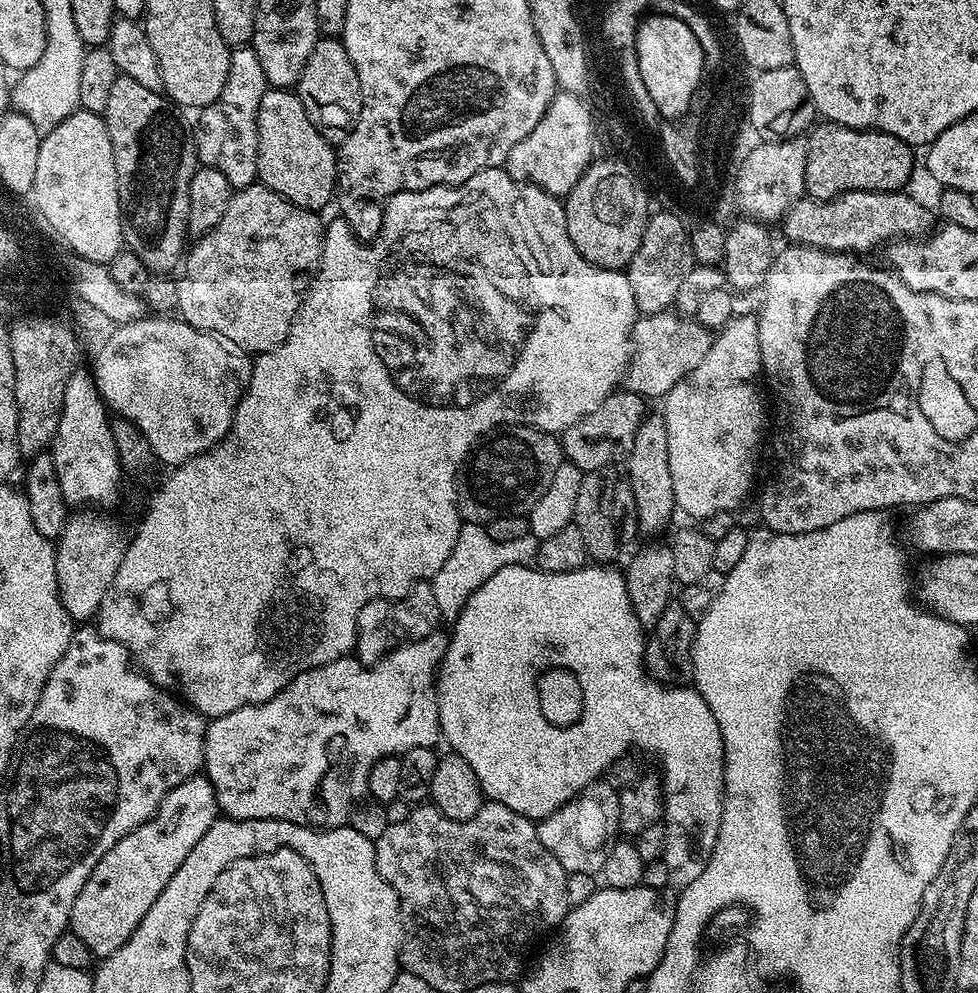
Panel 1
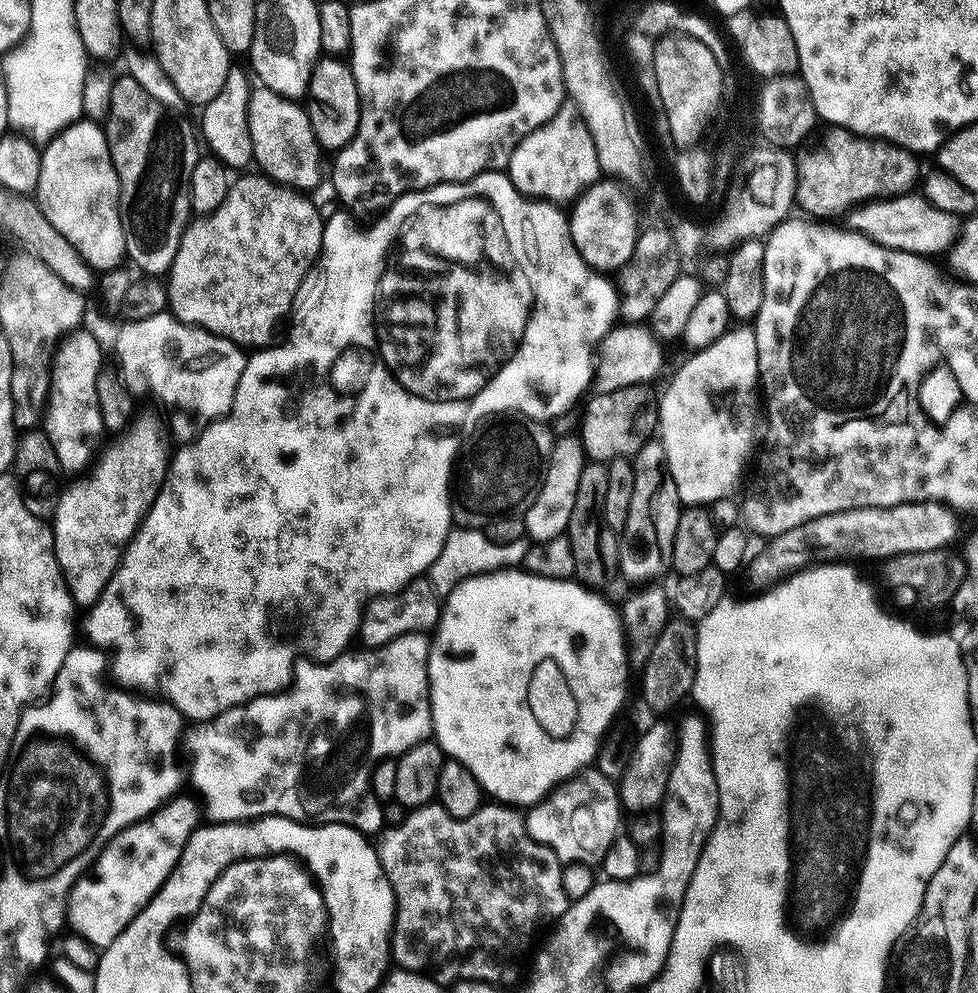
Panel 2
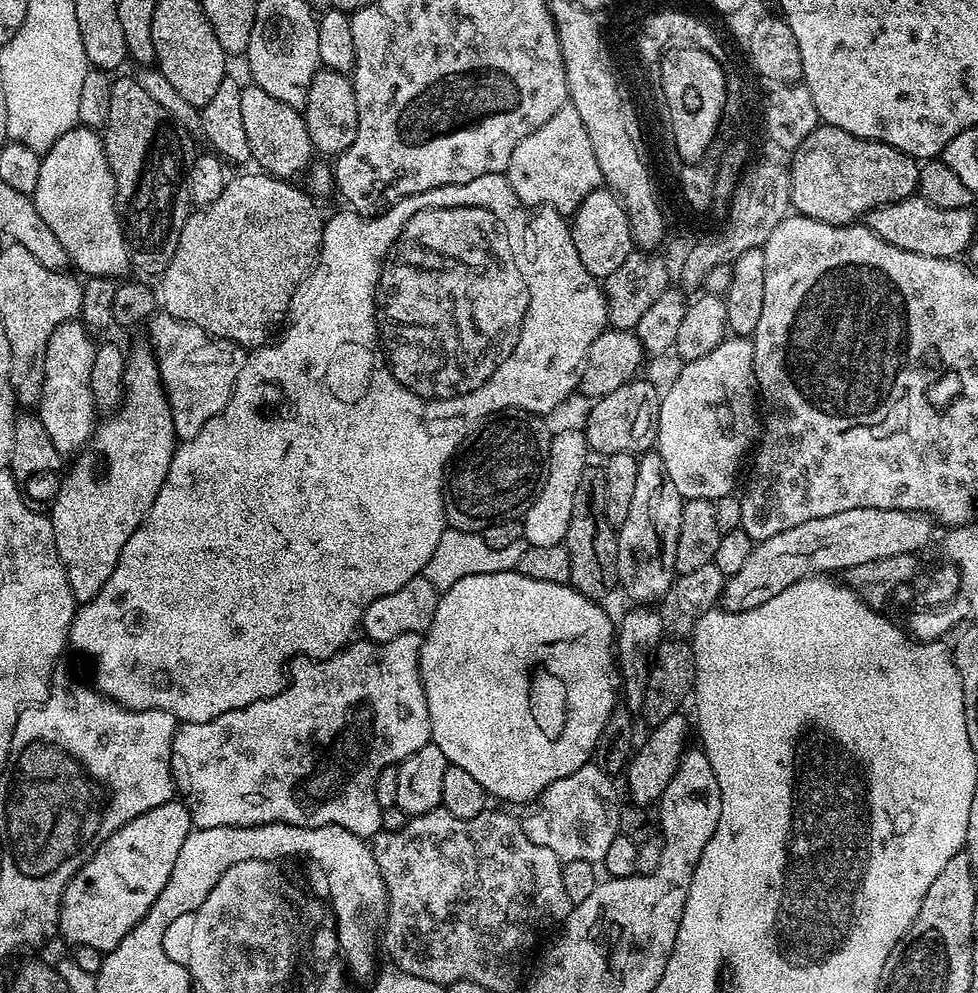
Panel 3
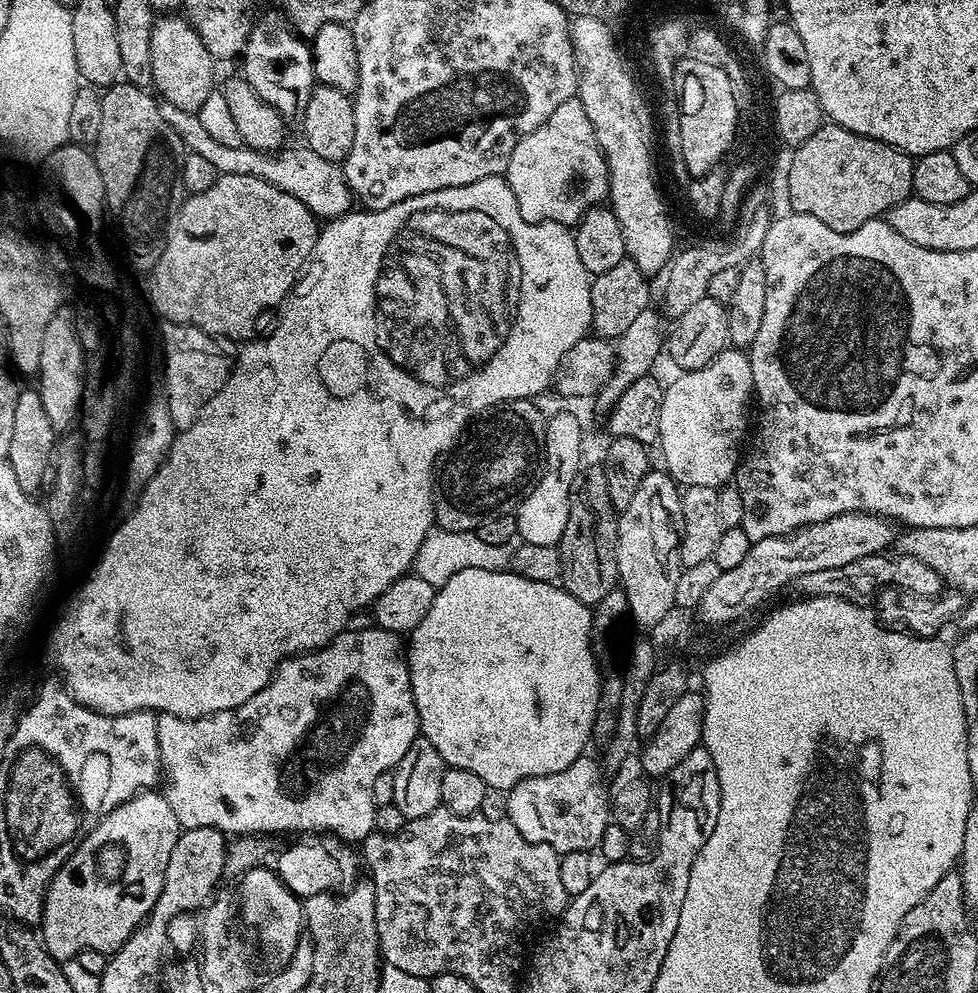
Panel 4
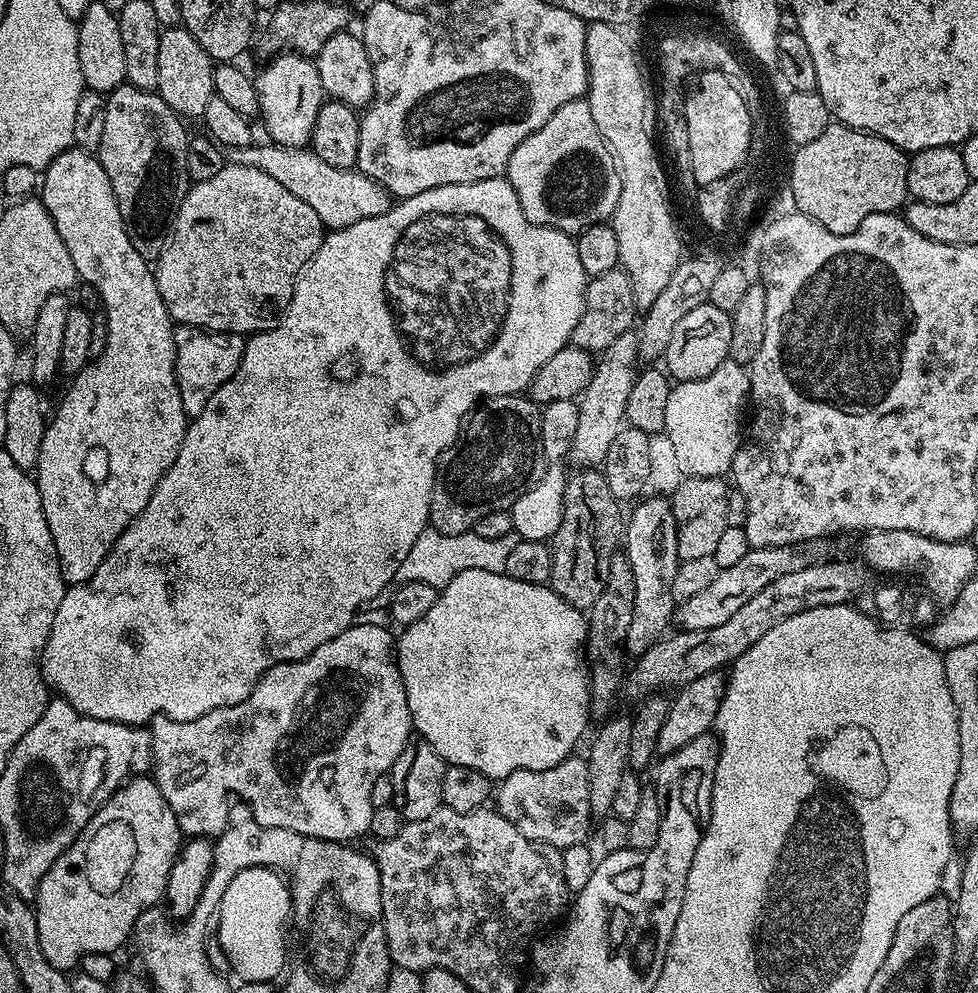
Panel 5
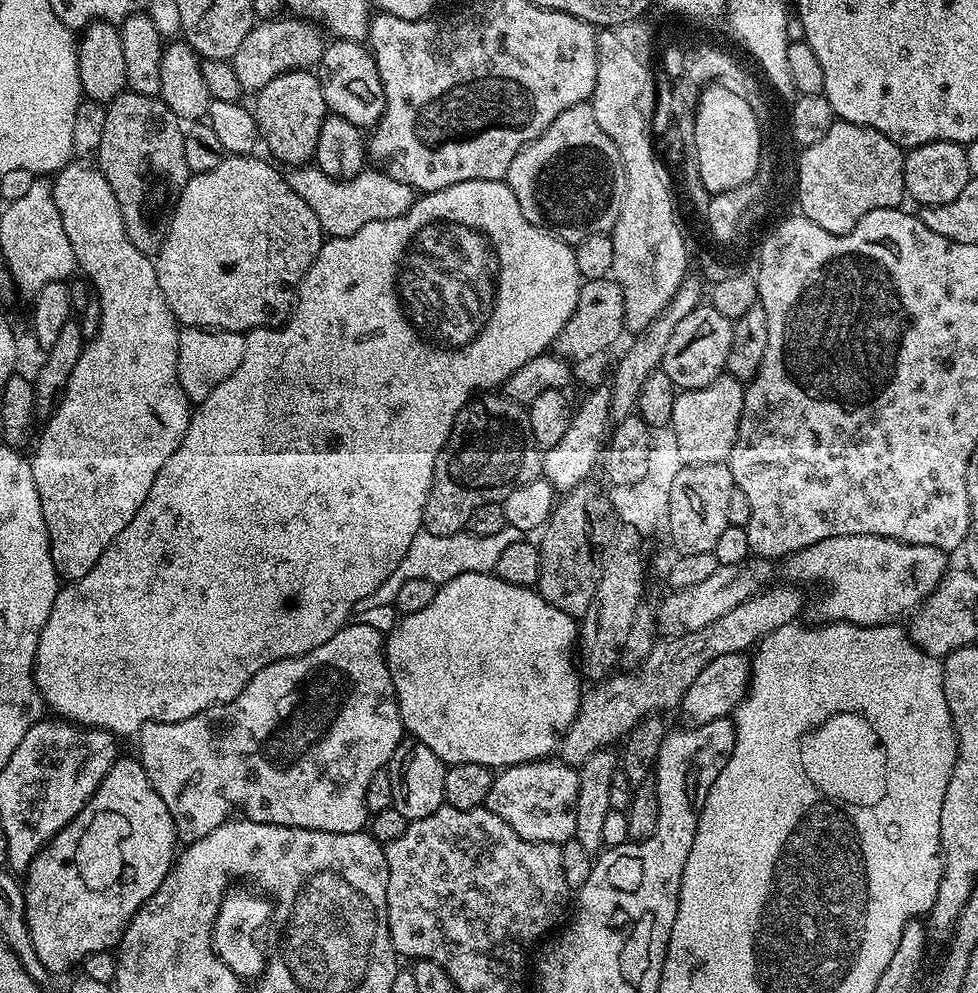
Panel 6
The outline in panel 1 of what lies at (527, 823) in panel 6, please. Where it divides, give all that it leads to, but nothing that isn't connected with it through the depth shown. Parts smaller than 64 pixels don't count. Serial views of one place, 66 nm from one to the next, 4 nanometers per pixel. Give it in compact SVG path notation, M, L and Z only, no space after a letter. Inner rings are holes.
M597 782L587 784L570 802L553 807L539 821L536 833L542 846L558 858L565 872L596 874L606 862L606 854L617 839L619 827L620 793L607 782Z

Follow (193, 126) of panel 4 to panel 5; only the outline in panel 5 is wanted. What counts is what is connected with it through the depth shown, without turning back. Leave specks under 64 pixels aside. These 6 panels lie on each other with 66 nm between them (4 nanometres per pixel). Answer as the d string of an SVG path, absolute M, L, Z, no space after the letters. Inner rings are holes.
M254 142L245 148L230 148L226 152L227 163L254 166L277 182L282 182L290 194L302 198L314 214L323 222L325 229L335 230L354 226L354 222L362 222L364 218L374 218L386 212L390 207L390 197L387 190L368 176L362 175L359 170L349 170L330 166L322 162L318 154L312 152L311 147L287 148L281 144L271 142Z

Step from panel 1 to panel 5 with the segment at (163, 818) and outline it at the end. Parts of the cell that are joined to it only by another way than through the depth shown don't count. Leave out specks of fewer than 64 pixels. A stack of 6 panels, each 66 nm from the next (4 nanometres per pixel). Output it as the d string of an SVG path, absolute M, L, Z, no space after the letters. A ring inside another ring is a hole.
M137 774L125 780L124 784L110 799L103 801L97 807L92 817L88 819L88 825L76 836L76 841L57 858L54 866L50 866L50 870L46 870L46 874L40 879L40 885L34 897L34 911L38 922L38 942L42 946L42 954L46 954L46 962L50 962L50 966L61 970L72 970L79 965L80 960L86 954L98 954L99 952L115 953L117 951L116 948L122 947L127 940L129 943L136 926L136 919L147 908L157 907L165 899L168 891L168 875L174 866L176 856L180 852L181 847L182 833L178 822L174 818L174 810L170 810L166 798L162 798L162 790L156 784L155 779L148 774Z

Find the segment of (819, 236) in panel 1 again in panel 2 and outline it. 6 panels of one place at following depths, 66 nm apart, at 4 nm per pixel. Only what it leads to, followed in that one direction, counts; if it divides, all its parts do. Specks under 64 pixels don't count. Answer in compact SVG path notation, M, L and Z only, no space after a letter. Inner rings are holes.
M905 194L889 196L883 200L869 200L866 204L856 205L847 213L847 220L847 227L851 231L861 232L876 244L925 258L934 258L932 256L938 252L947 253L960 239L962 227L961 217L940 210L923 194Z

